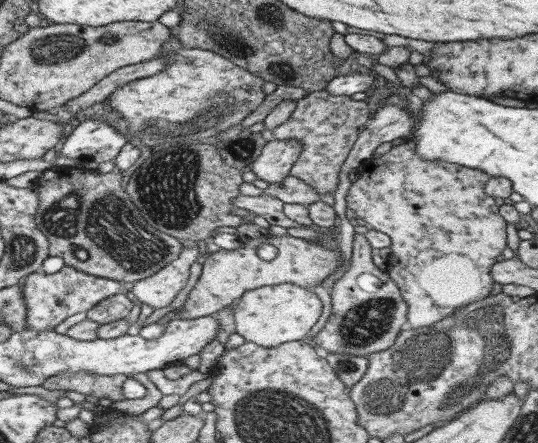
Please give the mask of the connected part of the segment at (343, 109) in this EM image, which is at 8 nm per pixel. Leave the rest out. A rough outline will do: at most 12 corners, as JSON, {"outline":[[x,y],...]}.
{"outline":[[323,89],[301,98],[273,138],[299,139],[290,175],[335,194],[371,112]]}

